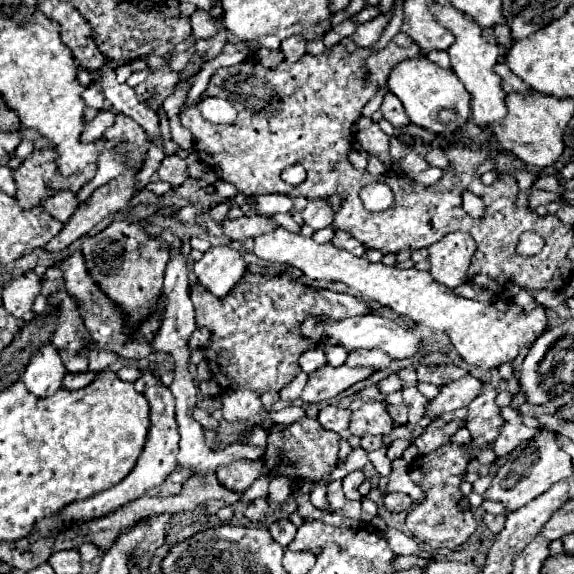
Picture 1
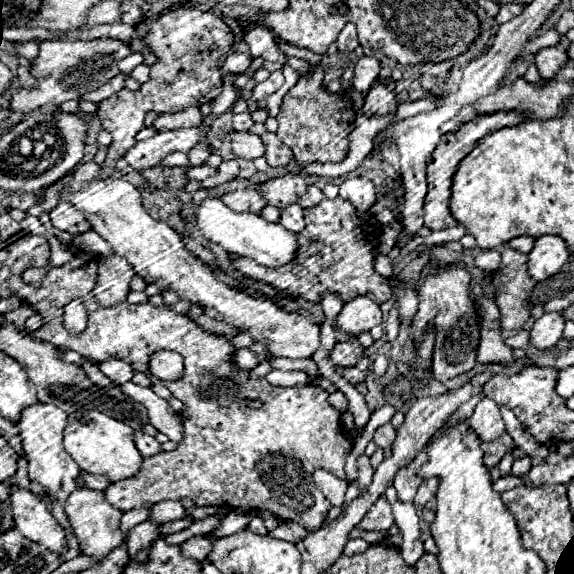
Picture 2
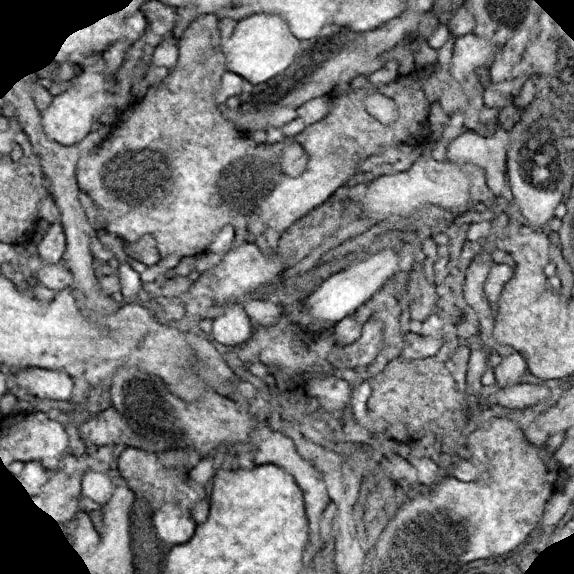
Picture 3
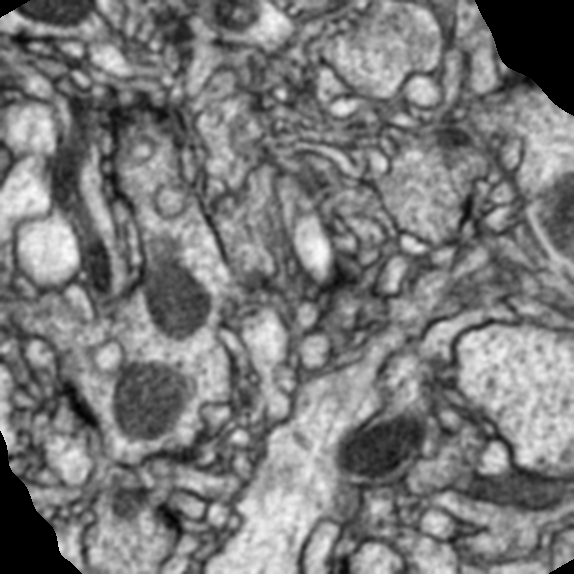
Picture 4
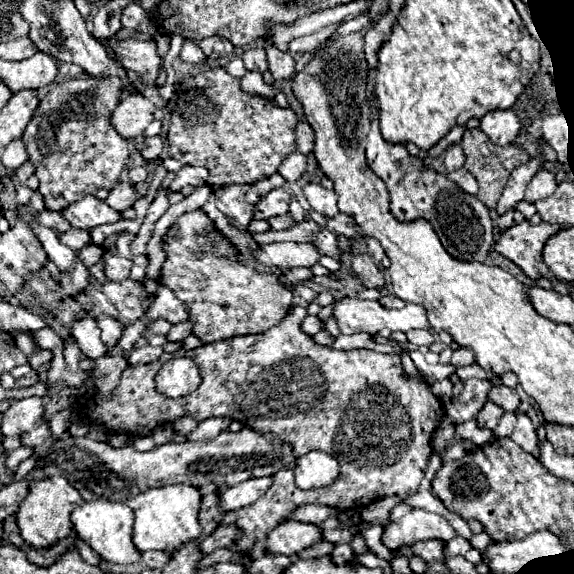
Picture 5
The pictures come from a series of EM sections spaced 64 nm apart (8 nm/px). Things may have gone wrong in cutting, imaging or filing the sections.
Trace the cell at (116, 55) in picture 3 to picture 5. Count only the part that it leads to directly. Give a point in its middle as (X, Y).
(341, 555)

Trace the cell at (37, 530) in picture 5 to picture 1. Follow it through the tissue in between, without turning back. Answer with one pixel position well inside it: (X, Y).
(532, 131)

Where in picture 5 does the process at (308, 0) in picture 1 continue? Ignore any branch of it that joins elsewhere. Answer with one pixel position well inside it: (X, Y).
(419, 524)

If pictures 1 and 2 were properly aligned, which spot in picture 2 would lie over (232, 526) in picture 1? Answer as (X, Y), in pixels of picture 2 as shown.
(393, 58)

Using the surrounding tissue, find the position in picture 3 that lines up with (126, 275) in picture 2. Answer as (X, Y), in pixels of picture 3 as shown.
(388, 165)

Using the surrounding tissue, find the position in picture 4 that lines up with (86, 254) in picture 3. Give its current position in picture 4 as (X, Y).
(205, 474)

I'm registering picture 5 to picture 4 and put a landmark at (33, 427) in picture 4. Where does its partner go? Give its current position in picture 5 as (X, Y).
(368, 555)

